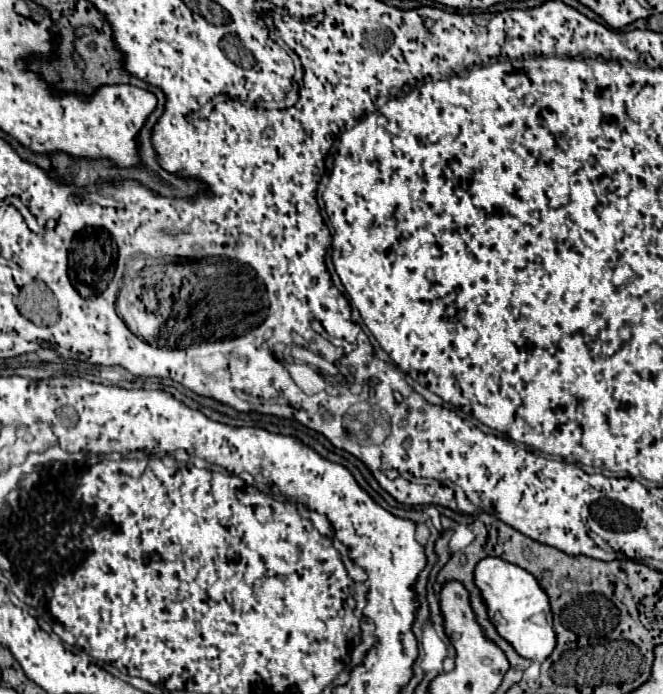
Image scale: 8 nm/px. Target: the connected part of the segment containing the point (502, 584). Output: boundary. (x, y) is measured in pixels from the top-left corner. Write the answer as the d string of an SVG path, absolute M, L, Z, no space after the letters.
M487 557L477 563L473 579L477 589L481 591L487 615L494 623L497 633L511 643L517 655L539 663L545 661L545 657L549 657L555 649L555 631L551 627L553 617L549 611L549 599L535 577L509 561Z

